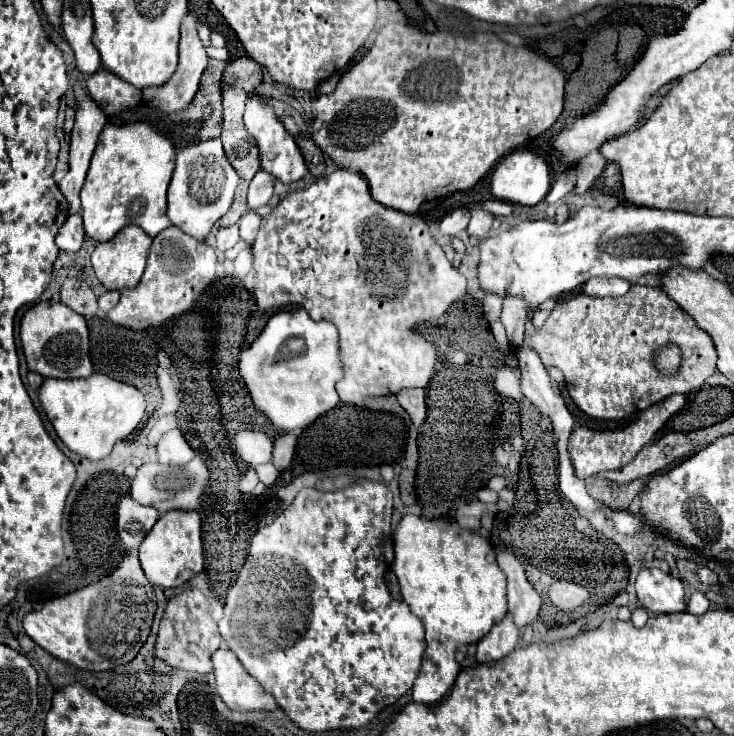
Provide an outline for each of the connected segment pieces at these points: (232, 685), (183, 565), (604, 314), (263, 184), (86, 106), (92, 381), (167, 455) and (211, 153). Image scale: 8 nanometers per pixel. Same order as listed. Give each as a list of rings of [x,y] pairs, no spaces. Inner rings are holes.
[[[220,648],[214,656],[216,688],[228,708],[250,712],[250,710],[276,710],[278,704],[270,692],[266,692],[256,680],[244,670],[232,650]]]
[[[166,512],[140,544],[140,562],[152,586],[178,588],[204,568],[202,522],[198,512]]]
[[[634,284],[620,298],[592,298],[586,294],[578,294],[566,302],[558,302],[540,328],[530,330],[528,324],[522,346],[532,348],[540,356],[544,366],[554,366],[562,370],[566,376],[568,394],[576,402],[576,406],[588,416],[600,420],[628,418],[630,414],[640,412],[670,394],[688,394],[699,390],[706,378],[716,372],[716,348],[712,344],[712,338],[704,330],[700,330],[692,316],[688,316],[660,288],[648,288],[638,284]],[[668,342],[678,344],[684,356],[682,368],[674,378],[664,378],[652,368],[652,352]]]
[[[260,170],[248,188],[248,208],[250,210],[258,210],[262,206],[266,206],[272,198],[272,188],[274,188],[274,180],[272,176],[268,176],[268,172]]]
[[[76,82],[74,84],[74,98],[76,98],[76,122],[74,122],[74,130],[72,130],[72,140],[70,140],[69,150],[69,170],[64,176],[64,180],[58,184],[60,192],[66,196],[68,200],[68,208],[70,208],[70,214],[76,214],[80,212],[80,190],[82,190],[82,184],[84,184],[84,178],[86,178],[89,166],[90,158],[94,154],[94,148],[96,148],[96,140],[104,128],[104,124],[108,122],[106,114],[98,108],[98,104],[92,100],[92,96],[86,92],[84,84],[82,82]]]
[[[92,374],[80,380],[46,378],[40,386],[40,402],[60,440],[76,454],[100,460],[106,458],[118,440],[128,438],[144,420],[144,394],[106,374]]]
[[[170,430],[158,442],[158,460],[168,466],[184,466],[194,458],[194,450],[188,446],[180,430]]]
[[[212,138],[176,154],[176,170],[168,188],[168,218],[186,234],[204,240],[212,226],[228,212],[238,184],[238,174],[228,162],[220,138]]]

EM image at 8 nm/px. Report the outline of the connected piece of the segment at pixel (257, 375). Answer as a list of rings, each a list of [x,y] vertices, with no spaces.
[[[302,308],[278,312],[268,320],[258,340],[240,352],[238,368],[254,404],[278,430],[306,428],[340,402],[336,382],[342,380],[344,370],[338,350],[338,328],[328,320],[312,320]]]

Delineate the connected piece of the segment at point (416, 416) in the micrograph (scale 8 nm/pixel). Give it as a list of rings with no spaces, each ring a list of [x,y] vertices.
[[[416,388],[412,392],[404,390],[404,392],[398,392],[396,394],[398,398],[398,404],[410,414],[414,426],[422,426],[424,418],[426,418],[426,404],[424,404],[424,388]]]

